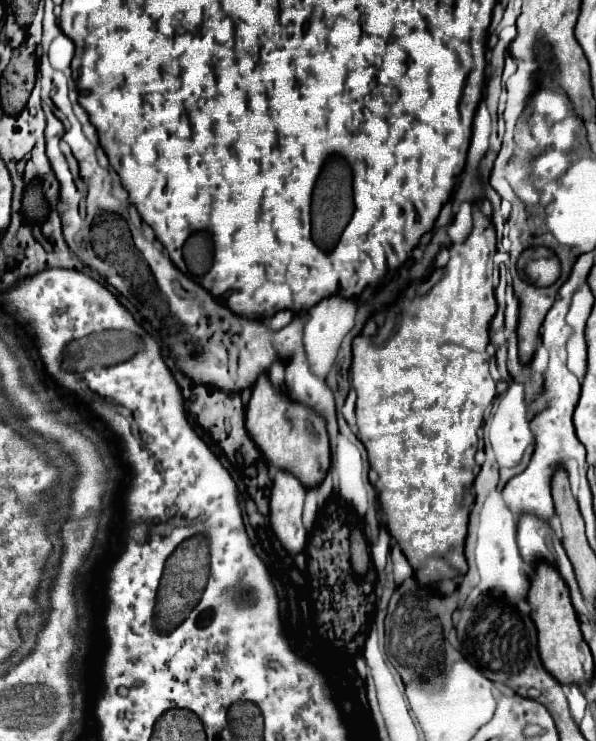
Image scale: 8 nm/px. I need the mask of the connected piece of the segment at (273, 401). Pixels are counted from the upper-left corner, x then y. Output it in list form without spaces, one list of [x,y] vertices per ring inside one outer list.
[[[261,376],[251,392],[245,426],[267,466],[295,474],[307,490],[317,488],[325,480],[331,464],[331,450],[323,418],[303,404],[291,402],[285,392],[277,392],[267,376]]]

